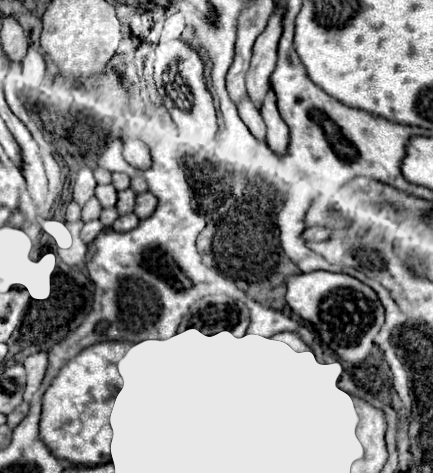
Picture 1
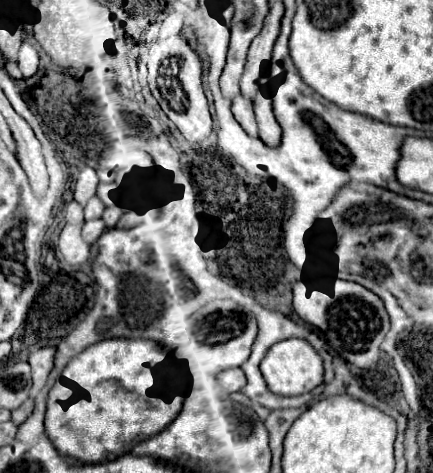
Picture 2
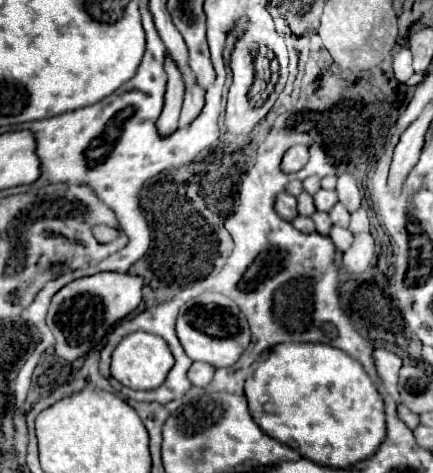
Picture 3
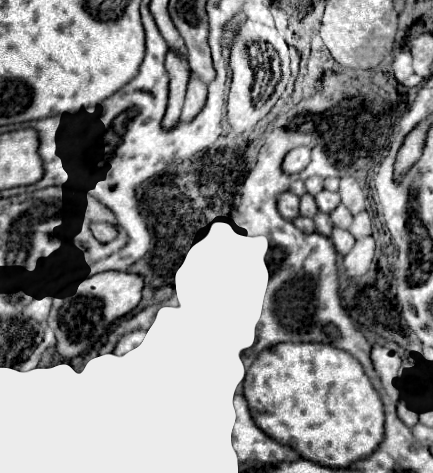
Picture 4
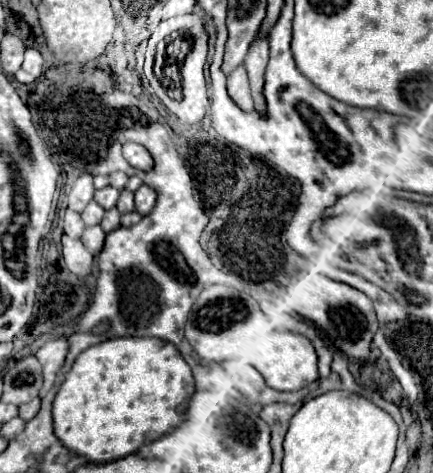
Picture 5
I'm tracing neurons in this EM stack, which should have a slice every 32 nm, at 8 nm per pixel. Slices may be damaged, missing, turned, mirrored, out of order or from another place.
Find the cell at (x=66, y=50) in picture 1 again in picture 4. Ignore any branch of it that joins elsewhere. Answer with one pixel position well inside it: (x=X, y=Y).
(x=359, y=27)

